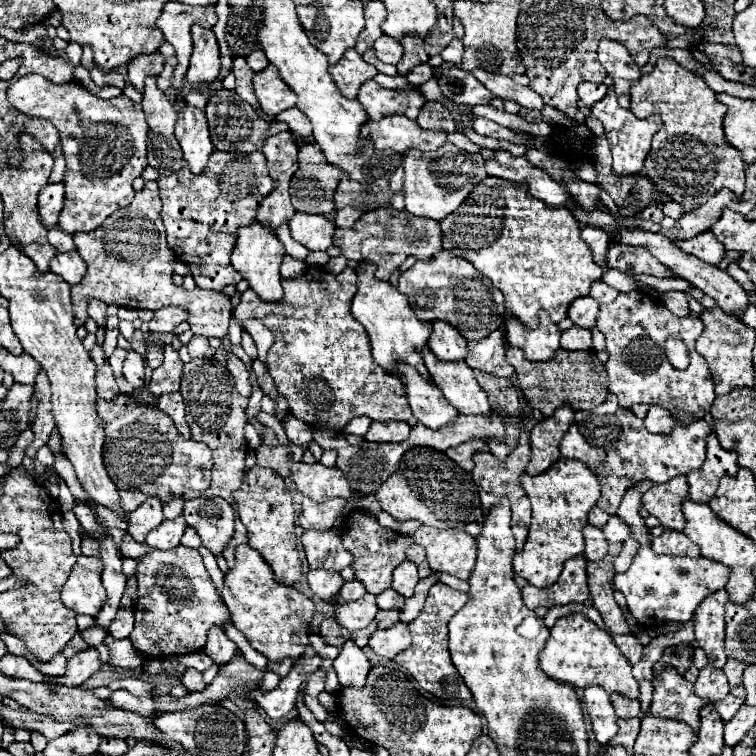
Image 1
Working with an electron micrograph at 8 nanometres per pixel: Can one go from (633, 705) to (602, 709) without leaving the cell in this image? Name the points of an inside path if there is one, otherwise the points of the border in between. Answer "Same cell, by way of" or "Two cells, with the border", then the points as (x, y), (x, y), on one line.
Two cells, with the border (610, 695), (610, 702), (612, 703), (616, 716), (619, 719)

